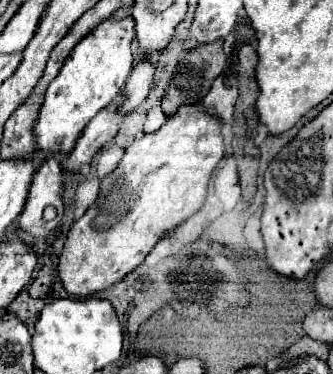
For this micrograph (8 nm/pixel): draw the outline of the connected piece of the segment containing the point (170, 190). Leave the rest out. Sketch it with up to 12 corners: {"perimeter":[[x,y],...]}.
{"perimeter":[[183,105],[125,149],[57,265],[89,297],[201,209],[223,123]]}

